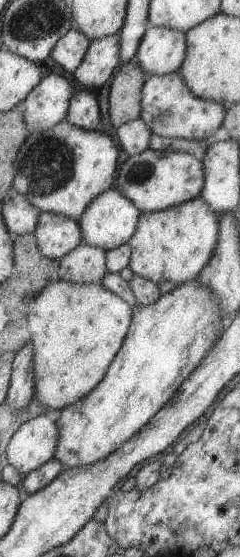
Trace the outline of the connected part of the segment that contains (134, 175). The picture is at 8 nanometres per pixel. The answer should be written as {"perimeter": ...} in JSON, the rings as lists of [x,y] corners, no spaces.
{"perimeter":[[[149,147],[122,163],[114,184],[141,213],[165,210],[194,199],[200,195],[203,185],[204,166],[196,156],[179,151],[160,153]]]}

